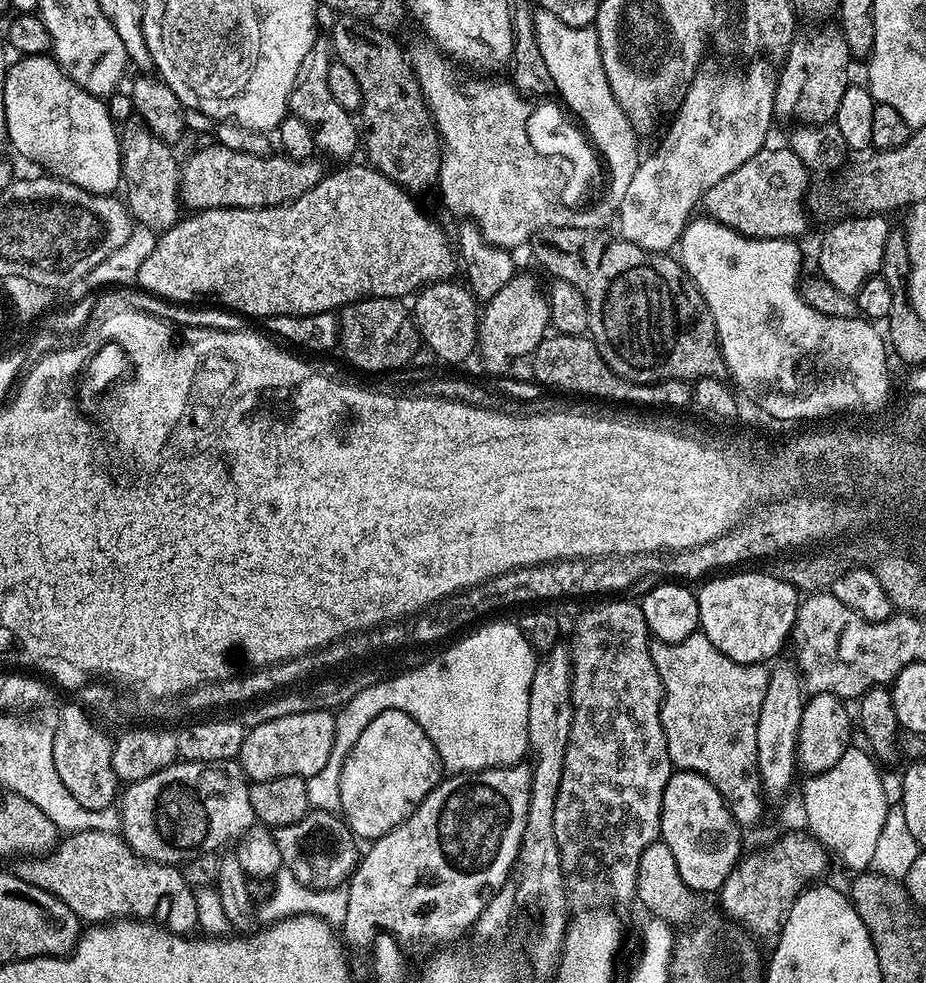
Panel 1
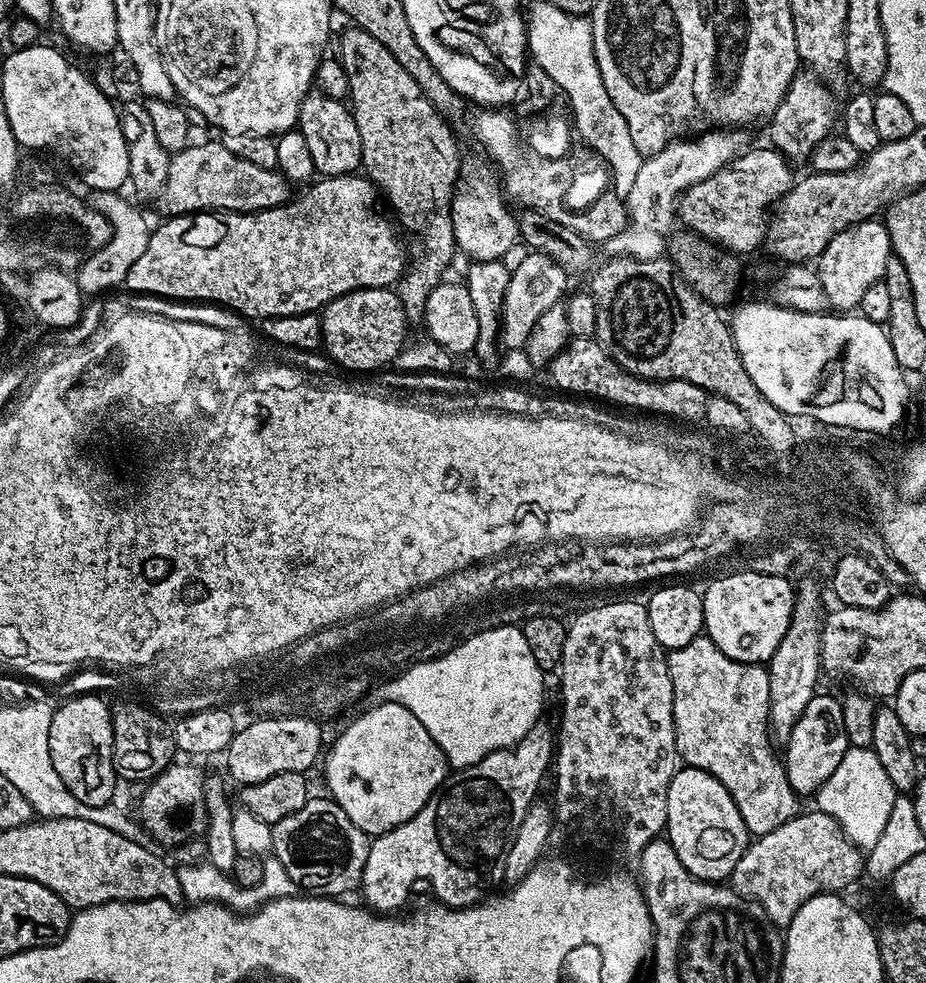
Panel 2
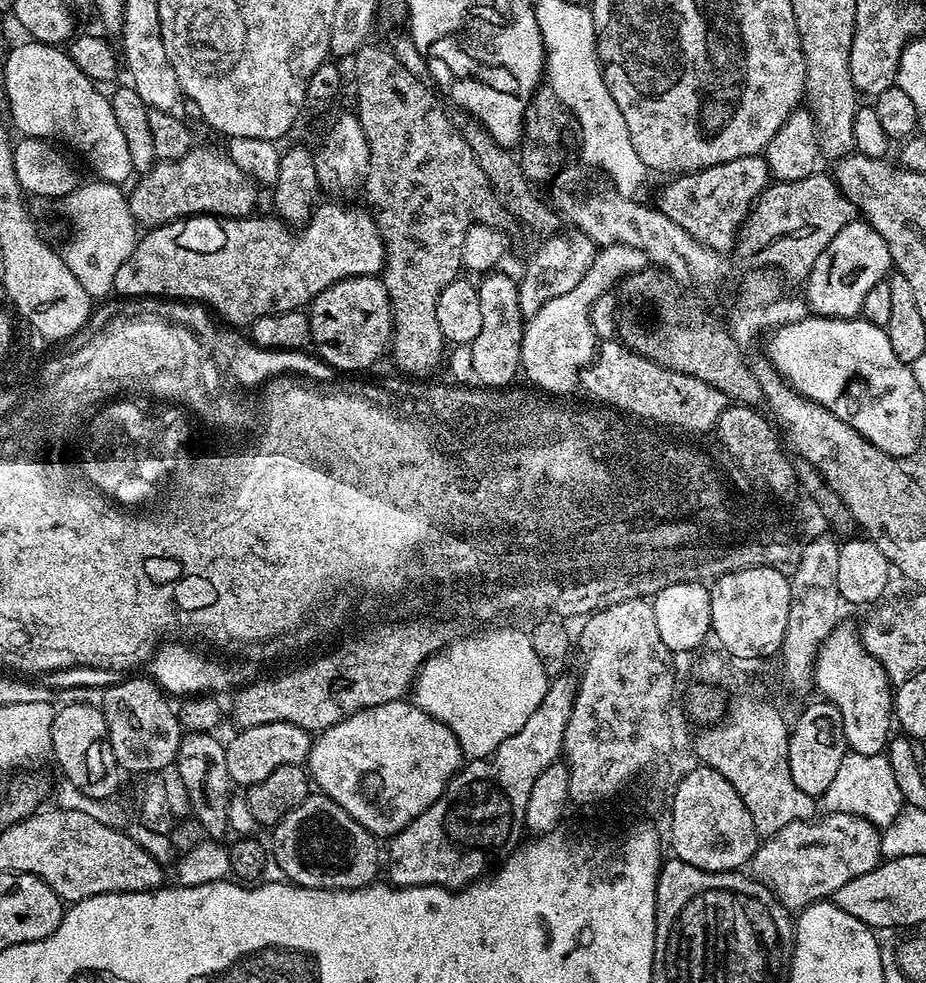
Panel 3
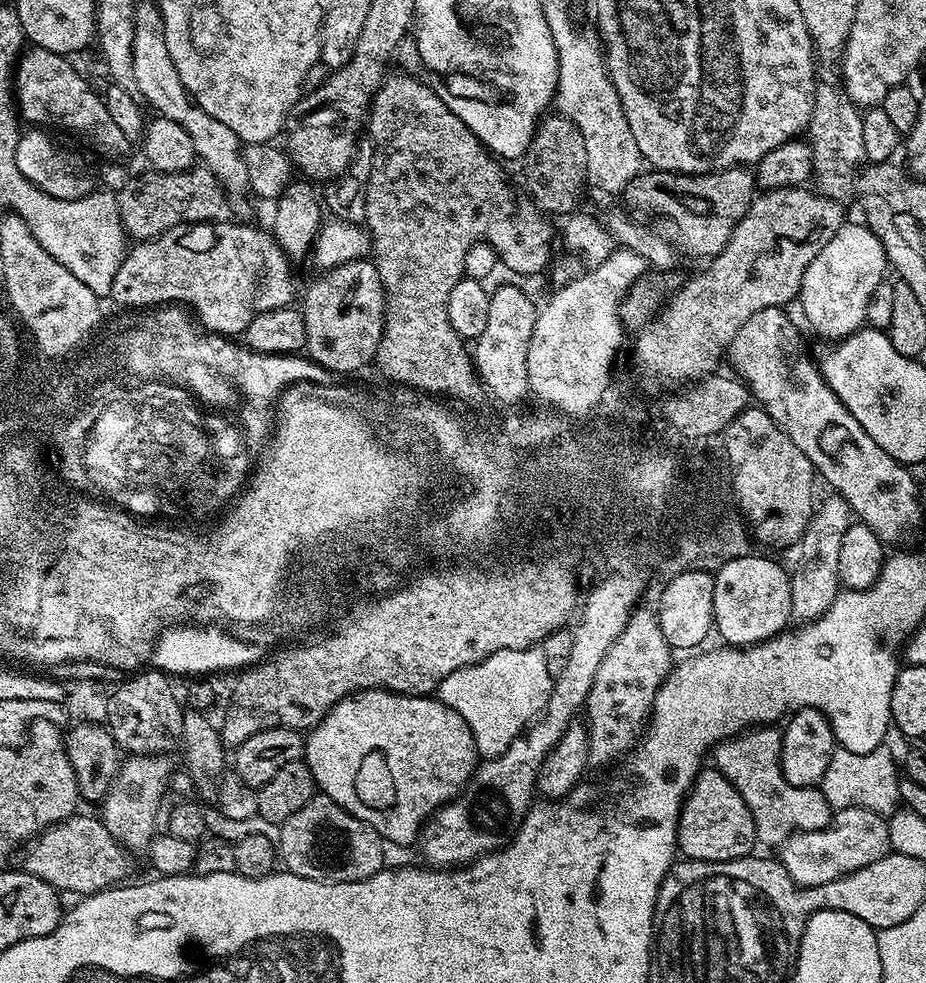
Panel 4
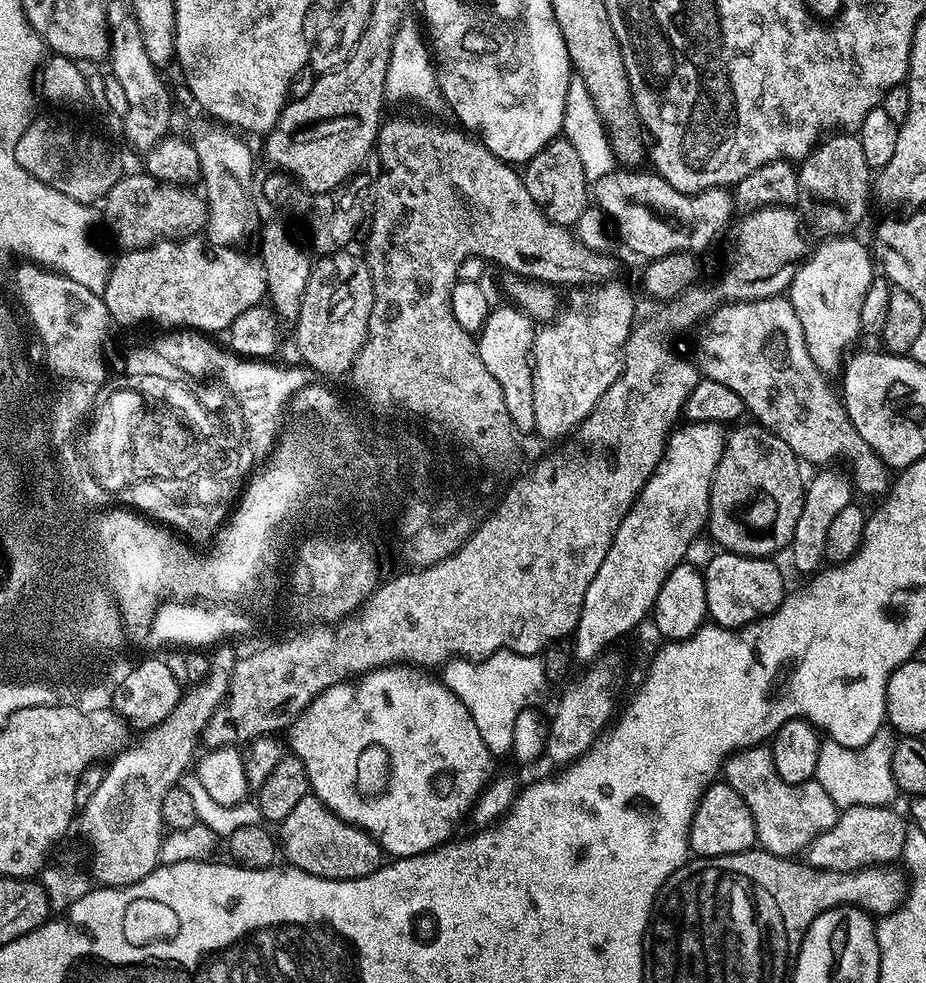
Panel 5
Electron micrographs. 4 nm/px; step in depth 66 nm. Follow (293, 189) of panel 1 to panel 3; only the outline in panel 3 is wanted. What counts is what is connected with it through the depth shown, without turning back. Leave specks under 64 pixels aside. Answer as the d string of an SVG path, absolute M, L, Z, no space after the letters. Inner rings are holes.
M193 146L182 158L153 164L139 179L131 185L132 192L130 188L127 198L130 214L145 229L161 228L188 216L247 218L257 211L256 181L238 170L227 154L212 148Z

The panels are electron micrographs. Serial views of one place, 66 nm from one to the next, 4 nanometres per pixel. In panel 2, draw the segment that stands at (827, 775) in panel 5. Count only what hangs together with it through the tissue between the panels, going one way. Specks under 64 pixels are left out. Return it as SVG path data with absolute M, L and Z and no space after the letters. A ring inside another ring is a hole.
M849 747L842 762L838 762L838 770L834 770L834 774L830 774L830 778L826 778L824 785L814 794L814 801L819 811L837 820L851 843L867 850L878 842L878 838L882 838L882 830L886 830L897 795L896 787L890 778L886 778L886 770L882 770L882 762L878 762L878 754L874 754L871 747Z

